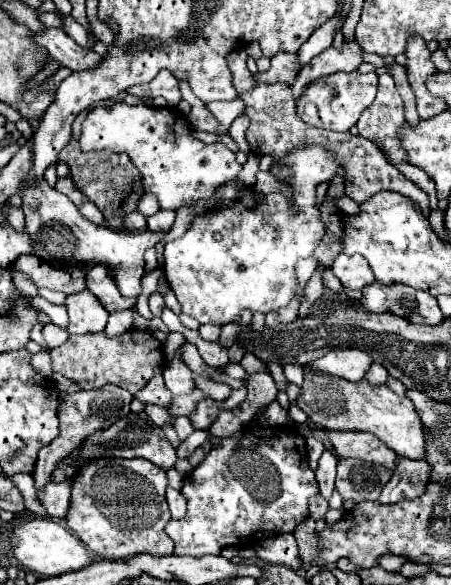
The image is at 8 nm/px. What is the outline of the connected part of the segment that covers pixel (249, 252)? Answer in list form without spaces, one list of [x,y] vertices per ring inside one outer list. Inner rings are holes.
[[[303,146],[287,154],[279,166],[287,167],[293,176],[283,180],[293,190],[295,208],[299,210],[293,214],[293,208],[287,204],[285,194],[273,196],[241,196],[233,202],[229,208],[213,208],[201,216],[195,218],[193,226],[177,240],[165,244],[165,278],[175,292],[181,312],[187,316],[193,316],[201,324],[229,324],[233,322],[243,308],[249,308],[251,312],[273,312],[281,306],[287,306],[289,300],[297,294],[297,278],[295,278],[295,262],[299,258],[313,256],[315,248],[319,246],[319,240],[325,234],[325,226],[321,222],[319,210],[315,208],[317,198],[317,186],[323,180],[331,180],[339,168],[335,162],[335,156],[331,156],[327,150],[319,146]]]

